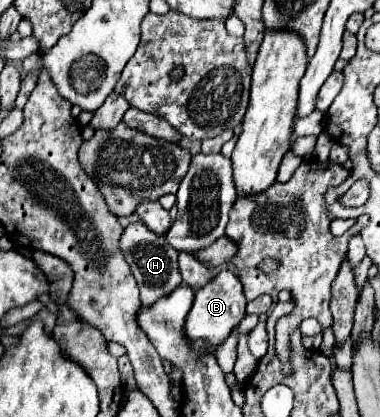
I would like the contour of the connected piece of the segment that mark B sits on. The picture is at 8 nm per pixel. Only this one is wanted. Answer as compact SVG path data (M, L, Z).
M220 272L208 286L200 288L194 296L194 304L184 322L184 336L188 340L204 340L212 352L230 336L232 326L240 324L240 310L246 312L246 298L242 282L232 272Z

